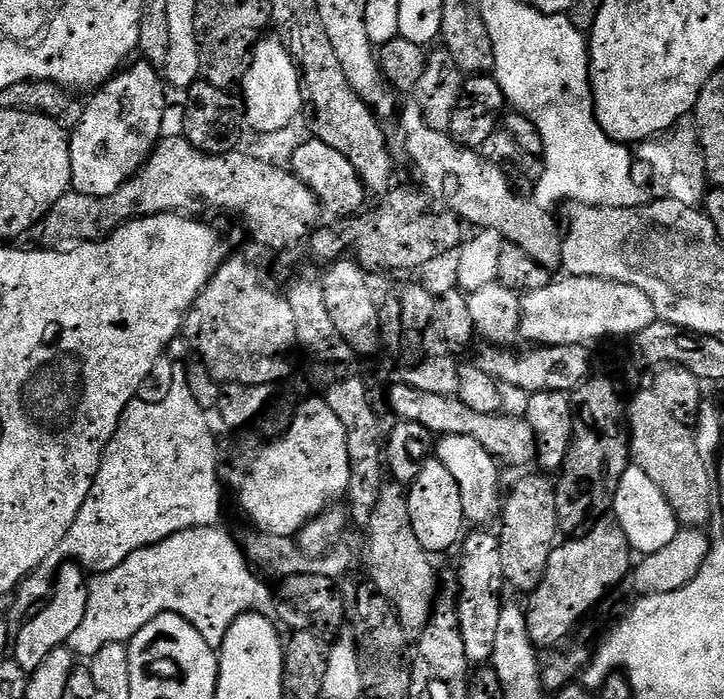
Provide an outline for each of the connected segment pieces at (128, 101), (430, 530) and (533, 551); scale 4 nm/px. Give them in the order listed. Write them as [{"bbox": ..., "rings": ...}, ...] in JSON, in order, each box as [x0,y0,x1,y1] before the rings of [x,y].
[{"bbox":[70,62,169,196],"rings":[[[139,62],[132,69],[121,71],[95,93],[96,97],[84,108],[76,129],[70,132],[70,166],[72,188],[87,196],[114,194],[131,176],[136,175],[140,165],[152,155],[152,149],[162,137],[162,116],[169,106],[169,97],[164,97],[165,81],[161,73],[147,62]]]},{"bbox":[407,458,466,554],"rings":[[[435,458],[425,460],[418,478],[407,489],[408,509],[410,510],[410,526],[414,526],[414,534],[418,534],[418,542],[430,554],[448,552],[461,543],[465,535],[466,521],[462,510],[462,494],[458,490],[458,482],[454,482],[454,474],[442,466]]]},{"bbox":[498,474,560,594],"rings":[[[548,474],[539,475],[524,476],[513,486],[512,493],[509,496],[507,493],[506,499],[503,501],[502,515],[498,520],[502,570],[507,587],[509,589],[517,588],[518,591],[524,592],[523,594],[531,594],[542,582],[544,571],[550,562],[550,554],[558,543],[558,533],[560,532],[560,519],[556,513],[556,486],[553,477]]]}]

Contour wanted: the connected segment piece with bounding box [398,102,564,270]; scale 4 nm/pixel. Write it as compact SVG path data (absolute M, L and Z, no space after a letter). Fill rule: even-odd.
M414 102L403 105L399 113L400 128L404 131L404 148L420 171L429 196L444 199L443 207L459 216L473 229L489 228L497 231L505 241L516 244L530 259L545 270L559 269L563 265L562 246L564 232L556 225L553 213L536 204L535 199L519 196L508 189L505 169L501 165L485 160L477 149L465 148L452 139L448 132L434 130L424 120L422 110Z

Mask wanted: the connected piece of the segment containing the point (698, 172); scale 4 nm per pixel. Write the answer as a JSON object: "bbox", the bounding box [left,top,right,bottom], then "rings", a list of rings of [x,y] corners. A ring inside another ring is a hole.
{"bbox":[636,125,708,207],"rings":[[[677,125],[668,131],[668,138],[662,139],[660,144],[653,144],[651,140],[644,140],[636,150],[640,159],[650,170],[650,190],[657,199],[680,202],[690,207],[699,207],[708,192],[705,156],[700,146],[700,139],[693,125]]]}

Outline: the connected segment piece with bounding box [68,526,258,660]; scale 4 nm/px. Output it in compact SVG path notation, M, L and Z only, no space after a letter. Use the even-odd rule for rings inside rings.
M194 527L171 535L160 543L151 544L127 556L114 570L95 573L88 584L86 615L68 643L73 655L90 660L105 644L126 644L146 623L158 614L174 613L186 618L198 630L206 644L219 649L230 626L241 614L255 607L258 582L255 571L239 543L221 527Z

